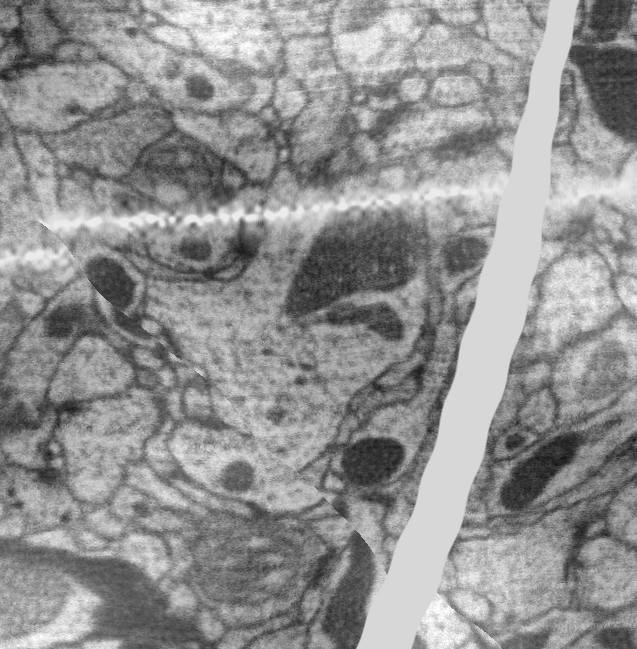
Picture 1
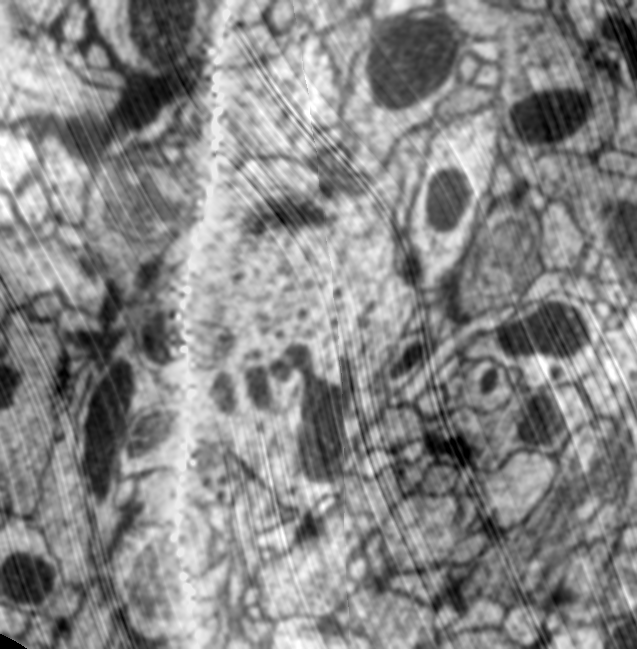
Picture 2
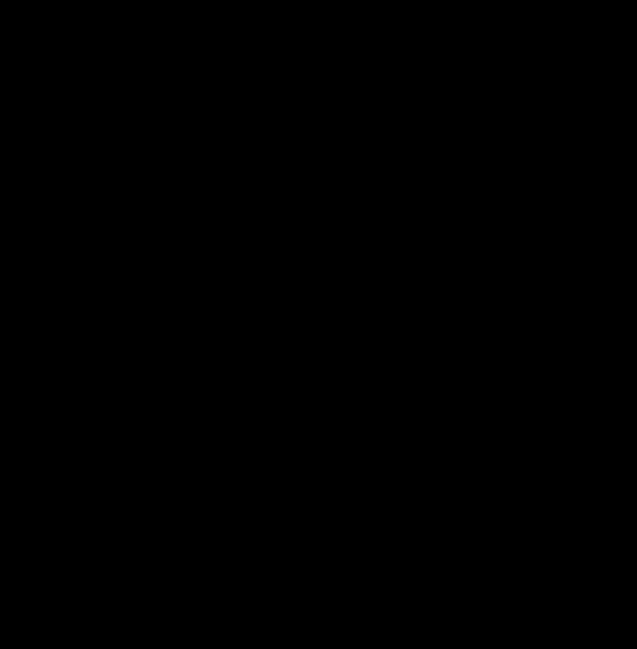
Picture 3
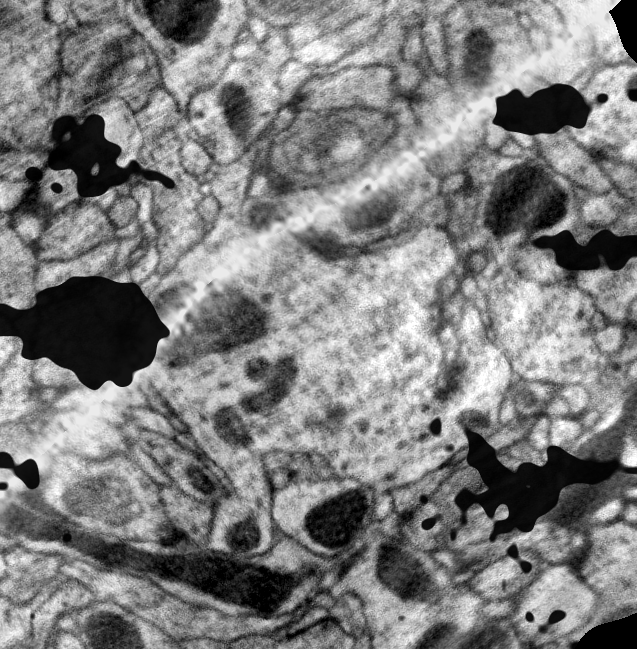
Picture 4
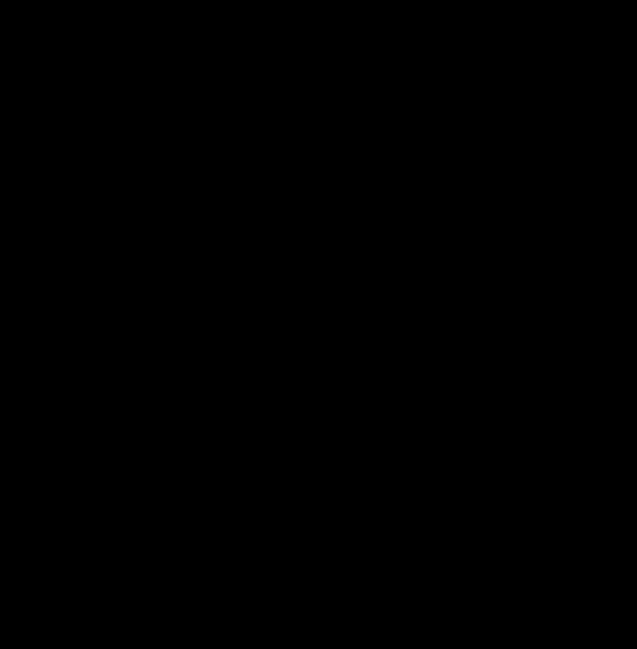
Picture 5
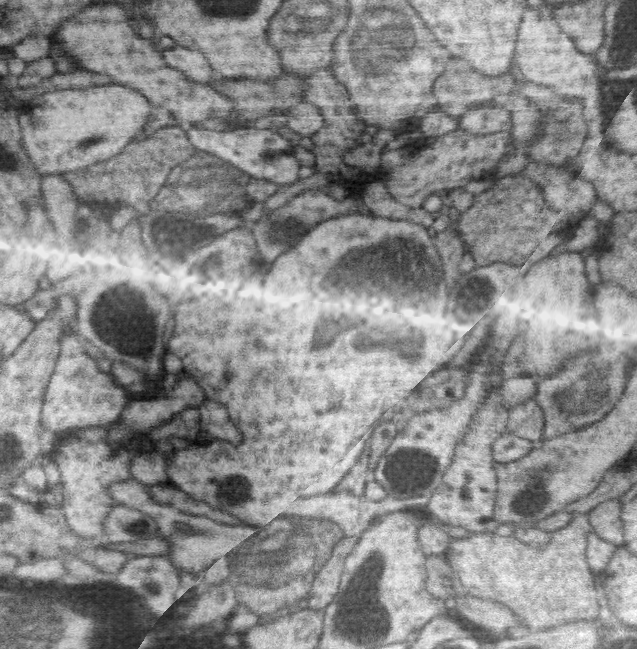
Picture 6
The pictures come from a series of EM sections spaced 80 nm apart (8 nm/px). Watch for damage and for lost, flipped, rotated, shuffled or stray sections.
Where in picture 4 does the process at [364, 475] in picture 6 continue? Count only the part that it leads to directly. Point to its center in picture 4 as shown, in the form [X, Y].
[407, 499]

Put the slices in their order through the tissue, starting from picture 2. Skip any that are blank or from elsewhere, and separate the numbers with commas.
2, 4, 1, 6

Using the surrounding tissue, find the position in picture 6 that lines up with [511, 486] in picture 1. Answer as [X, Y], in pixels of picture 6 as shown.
[512, 491]

